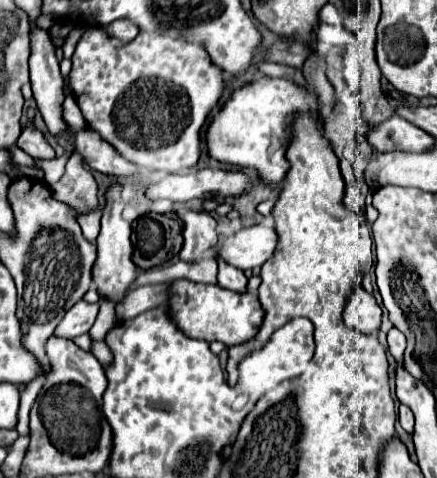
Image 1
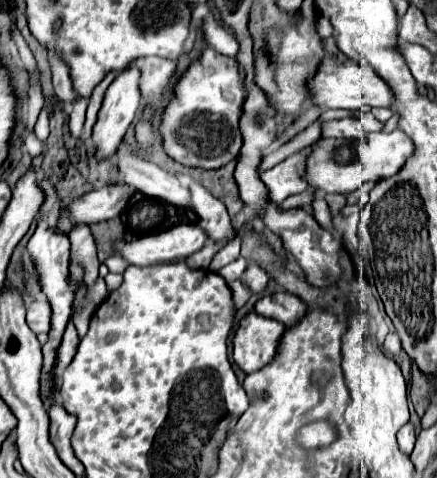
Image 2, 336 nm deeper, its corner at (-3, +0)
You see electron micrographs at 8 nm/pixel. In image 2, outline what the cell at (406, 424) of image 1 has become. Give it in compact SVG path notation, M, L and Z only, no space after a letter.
M411 421L397 433L397 441L399 441L401 451L405 451L405 453L411 453L413 451L413 445L415 445L415 429L413 429Z

